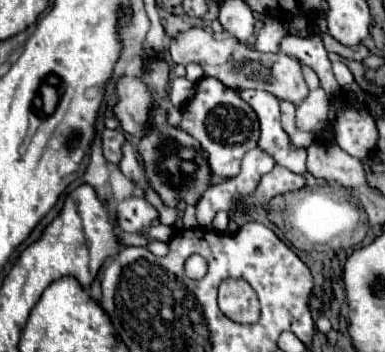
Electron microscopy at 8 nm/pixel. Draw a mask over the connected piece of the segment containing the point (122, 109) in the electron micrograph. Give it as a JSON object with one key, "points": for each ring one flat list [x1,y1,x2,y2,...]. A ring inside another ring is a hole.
{"points":[[123,74,115,82,115,94,117,104,113,106,113,114,119,120,121,128,133,138,143,136,147,126,147,112,153,104,151,92,139,78]]}

